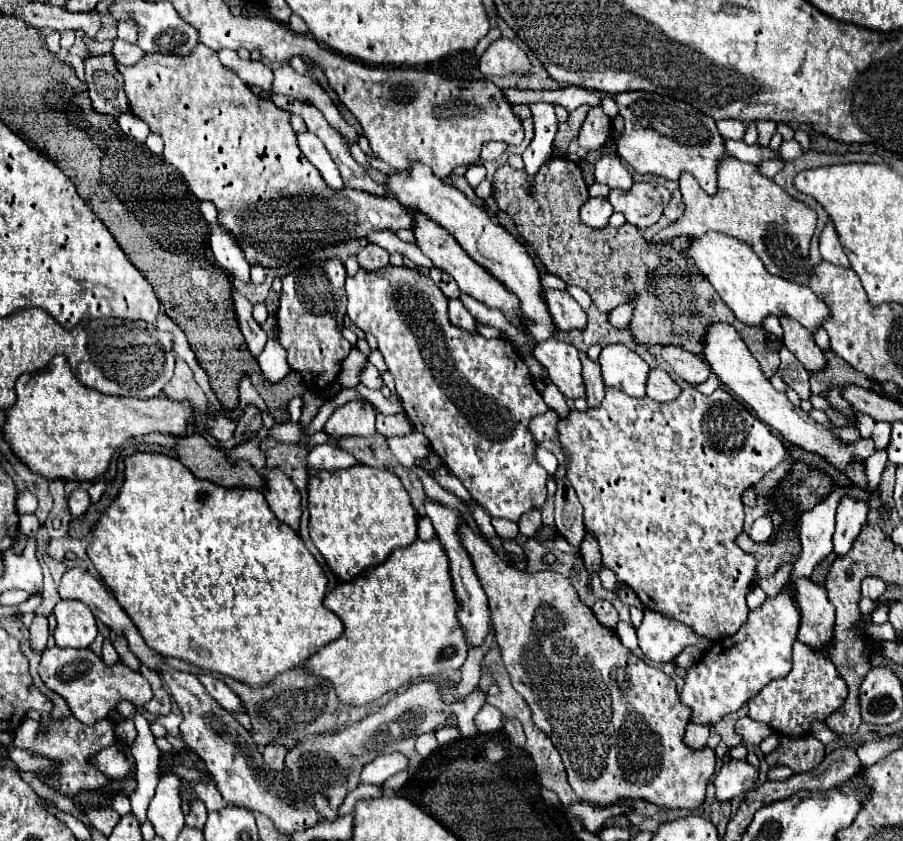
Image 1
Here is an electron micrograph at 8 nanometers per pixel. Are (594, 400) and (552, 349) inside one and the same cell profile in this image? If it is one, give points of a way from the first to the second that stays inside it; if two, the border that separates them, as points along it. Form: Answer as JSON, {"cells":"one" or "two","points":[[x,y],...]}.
{"cells":"two","points":[[579,354],[582,362],[582,377],[586,388],[585,397]]}

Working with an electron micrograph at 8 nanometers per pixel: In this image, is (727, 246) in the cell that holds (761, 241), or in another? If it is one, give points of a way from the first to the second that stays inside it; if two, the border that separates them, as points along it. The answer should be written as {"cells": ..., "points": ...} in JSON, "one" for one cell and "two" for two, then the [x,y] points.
{"cells":"two","points":[[693,238],[703,237],[709,232],[718,232],[735,237],[753,247],[754,253],[757,253],[762,263],[764,263],[766,271],[779,277]]}

